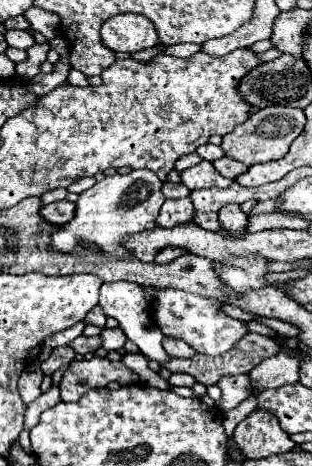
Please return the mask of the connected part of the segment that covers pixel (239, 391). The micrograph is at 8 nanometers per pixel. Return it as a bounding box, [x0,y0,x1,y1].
[217,374,251,412]

